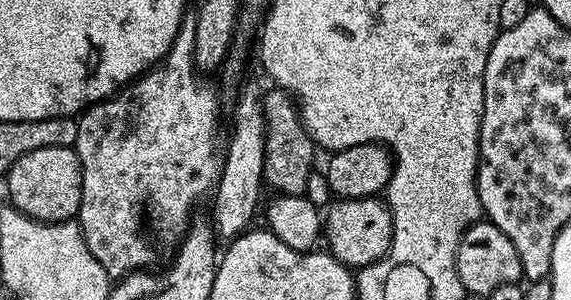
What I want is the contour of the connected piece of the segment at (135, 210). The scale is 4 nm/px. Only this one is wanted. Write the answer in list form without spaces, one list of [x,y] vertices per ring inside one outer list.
[[[184,17],[178,36],[164,58],[112,97],[79,115],[74,149],[82,168],[80,233],[94,260],[106,268],[109,279],[119,280],[137,270],[155,267],[152,265],[164,257],[167,259],[188,233],[188,217],[196,201],[207,199],[220,180],[222,146],[216,143],[220,138],[220,98],[216,95],[217,87],[203,82],[205,79],[196,69],[194,32],[195,17]]]

